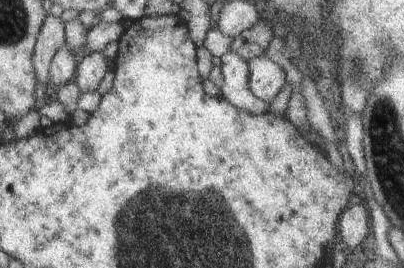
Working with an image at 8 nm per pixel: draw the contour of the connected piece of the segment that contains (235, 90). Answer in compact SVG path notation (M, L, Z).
M227 52L220 57L223 85L220 87L222 98L241 111L251 115L263 115L269 111L269 105L253 95L249 89L249 64L235 53Z

